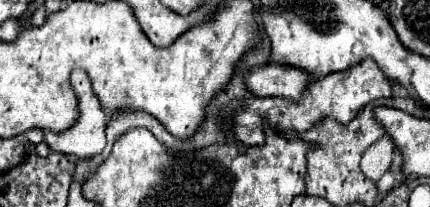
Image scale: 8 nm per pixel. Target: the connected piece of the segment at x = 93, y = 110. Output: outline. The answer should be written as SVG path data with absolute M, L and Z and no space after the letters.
M82 70L72 72L72 86L80 100L80 118L66 132L44 132L46 144L54 152L74 154L78 158L92 158L106 146L106 116L92 92L88 76Z

